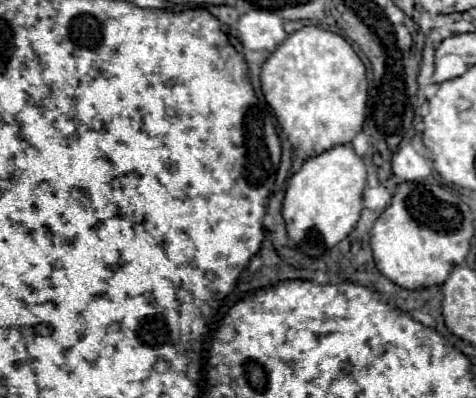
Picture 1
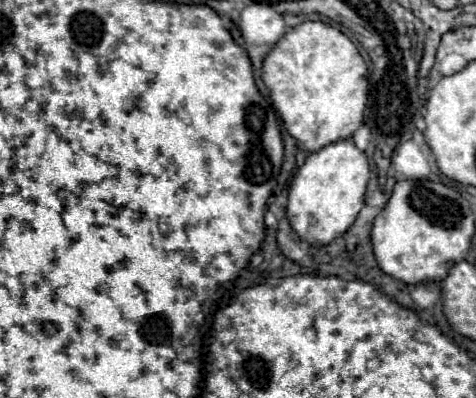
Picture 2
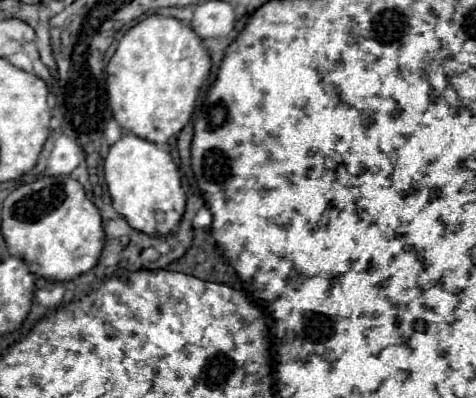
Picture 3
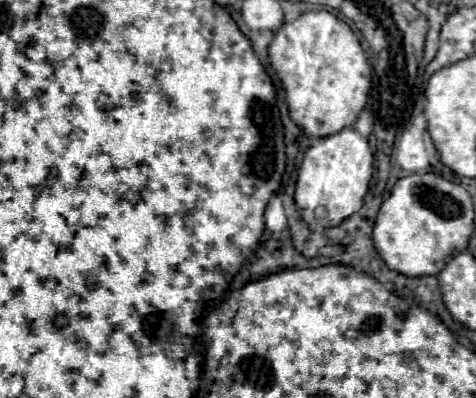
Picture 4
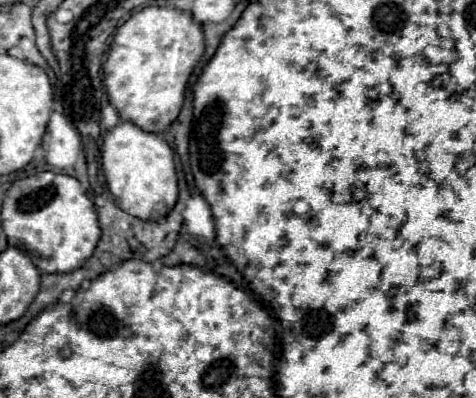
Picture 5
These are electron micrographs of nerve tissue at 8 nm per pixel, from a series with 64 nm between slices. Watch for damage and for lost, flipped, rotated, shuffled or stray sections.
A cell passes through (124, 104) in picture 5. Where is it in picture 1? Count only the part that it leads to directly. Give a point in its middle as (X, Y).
(317, 85)

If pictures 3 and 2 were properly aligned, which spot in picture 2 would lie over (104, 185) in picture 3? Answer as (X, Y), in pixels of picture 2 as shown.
(371, 185)

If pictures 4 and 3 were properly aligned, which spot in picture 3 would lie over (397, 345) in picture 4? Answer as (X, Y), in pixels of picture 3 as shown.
(78, 345)

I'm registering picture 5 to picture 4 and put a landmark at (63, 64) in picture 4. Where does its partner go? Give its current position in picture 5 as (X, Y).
(412, 64)

